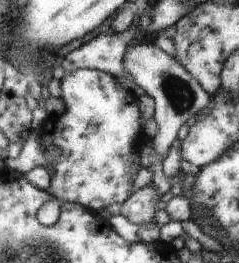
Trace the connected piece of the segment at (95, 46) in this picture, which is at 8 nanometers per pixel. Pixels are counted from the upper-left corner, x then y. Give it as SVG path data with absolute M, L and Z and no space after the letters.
M133 25L123 33L99 35L81 48L69 52L61 64L63 73L76 69L96 69L117 78L124 68L124 55L128 42L140 35Z

